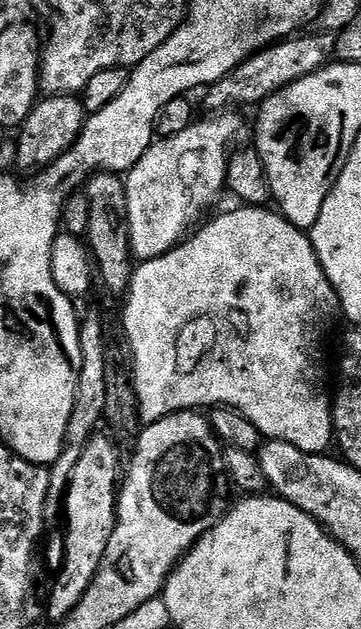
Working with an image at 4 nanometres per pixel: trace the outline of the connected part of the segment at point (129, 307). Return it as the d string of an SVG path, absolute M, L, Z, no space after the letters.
M236 206L233 212L224 212L217 220L210 221L201 232L193 231L187 239L166 254L135 265L123 303L125 302L124 332L128 335L129 346L132 347L130 367L140 403L140 419L145 425L150 425L175 412L211 410L223 406L233 408L246 418L250 418L250 422L258 426L261 437L290 442L290 446L298 446L298 450L303 452L324 454L329 451L328 447L331 449L334 444L333 397L330 395L329 385L327 388L326 385L320 384L316 388L316 359L320 356L320 339L323 338L332 315L338 312L340 300L330 278L326 278L318 262L318 254L314 250L309 233L295 228L285 216L280 215L279 211L267 212L268 210L264 206Z

